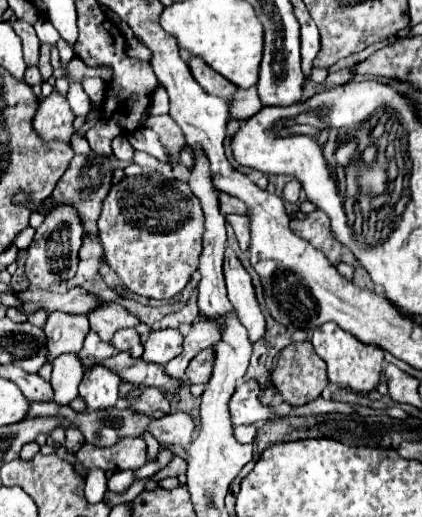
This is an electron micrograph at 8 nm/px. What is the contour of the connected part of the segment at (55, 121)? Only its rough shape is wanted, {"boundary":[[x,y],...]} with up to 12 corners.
{"boundary":[[56,91],[40,99],[32,125],[44,141],[70,141],[74,113]]}

